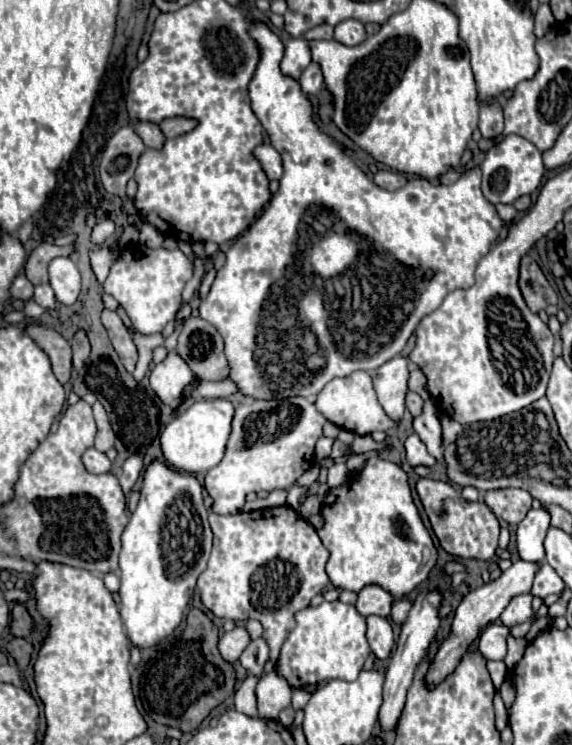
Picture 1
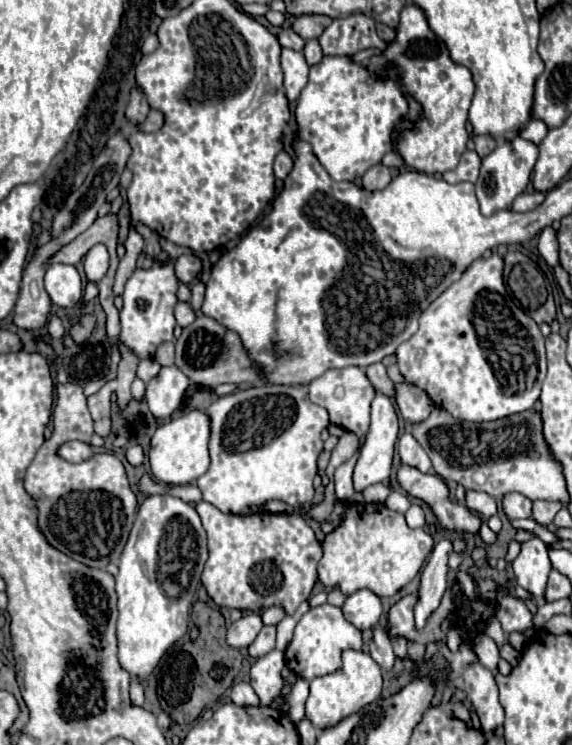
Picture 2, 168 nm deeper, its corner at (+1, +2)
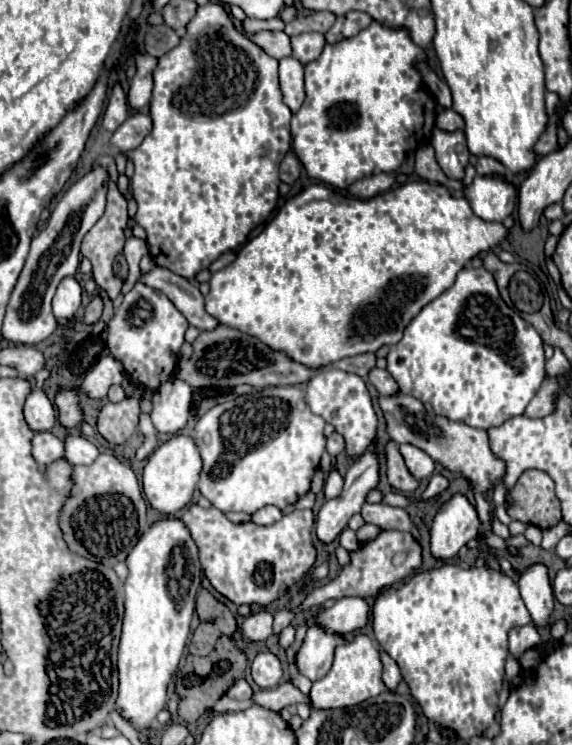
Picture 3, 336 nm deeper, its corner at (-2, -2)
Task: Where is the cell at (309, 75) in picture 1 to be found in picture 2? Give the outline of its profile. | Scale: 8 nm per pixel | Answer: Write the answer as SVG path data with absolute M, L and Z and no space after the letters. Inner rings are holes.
M309 39L307 45L305 45L303 55L305 55L305 59L307 59L307 63L309 63L311 67L317 65L317 63L321 63L323 51L321 51L321 47L319 47L319 41L317 41L317 39Z

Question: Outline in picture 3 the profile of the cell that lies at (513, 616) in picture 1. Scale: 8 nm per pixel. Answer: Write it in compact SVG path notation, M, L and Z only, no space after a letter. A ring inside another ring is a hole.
M524 625L518 627L516 631L510 631L510 655L514 659L518 659L524 651L536 647L538 643L540 643L540 635L532 625Z

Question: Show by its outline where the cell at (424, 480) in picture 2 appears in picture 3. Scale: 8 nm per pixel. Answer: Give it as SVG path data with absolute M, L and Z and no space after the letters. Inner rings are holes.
M388 441L384 445L384 451L386 451L386 467L388 467L388 483L394 487L394 489L400 489L400 491L414 491L418 487L418 481L410 475L410 471L406 469L404 465L404 459L398 451L398 445L394 441Z

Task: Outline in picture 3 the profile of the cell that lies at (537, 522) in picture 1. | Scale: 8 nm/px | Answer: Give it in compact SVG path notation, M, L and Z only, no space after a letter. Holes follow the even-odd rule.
M532 565L528 571L520 575L520 593L522 601L532 617L532 625L536 629L546 627L550 623L550 615L554 611L552 587L548 581L548 571L544 565Z

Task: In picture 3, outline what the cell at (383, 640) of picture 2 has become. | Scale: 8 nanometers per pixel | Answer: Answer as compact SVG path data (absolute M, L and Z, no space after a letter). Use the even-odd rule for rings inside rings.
M382 651L382 663L384 663L384 673L382 673L382 681L386 685L388 691L394 691L398 687L398 683L402 681L402 675L400 675L400 669L396 667L396 661Z

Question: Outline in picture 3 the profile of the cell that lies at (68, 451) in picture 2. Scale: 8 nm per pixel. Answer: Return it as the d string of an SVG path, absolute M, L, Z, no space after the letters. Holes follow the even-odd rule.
M36 433L32 437L32 457L38 465L50 465L56 459L64 457L62 441L54 433Z

